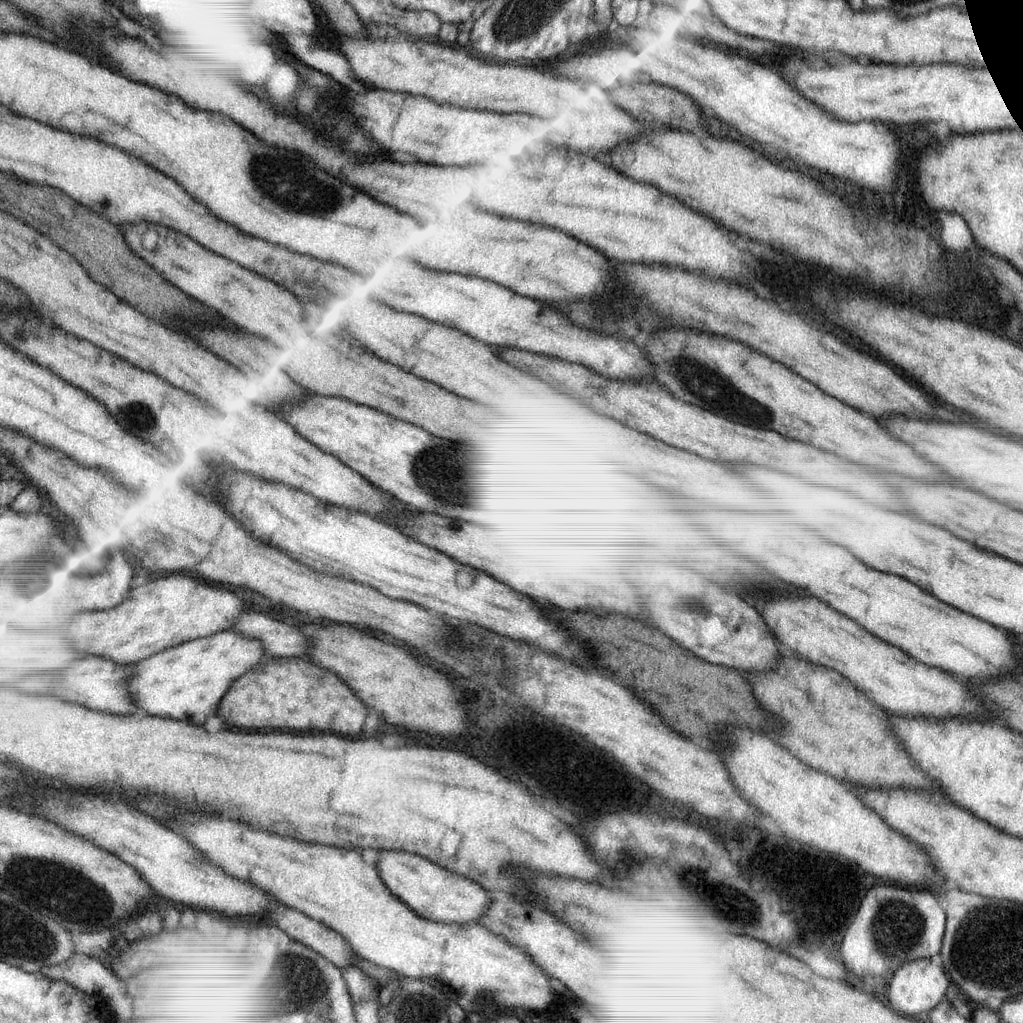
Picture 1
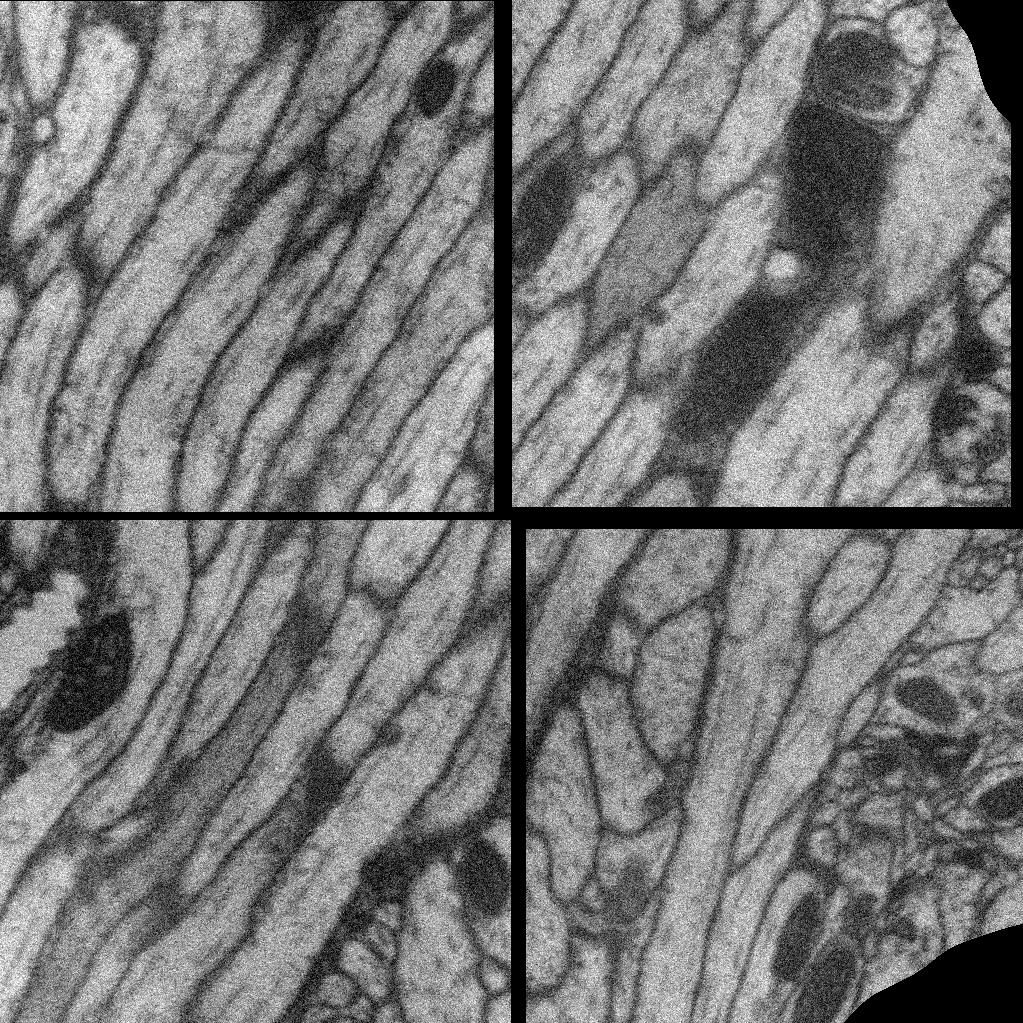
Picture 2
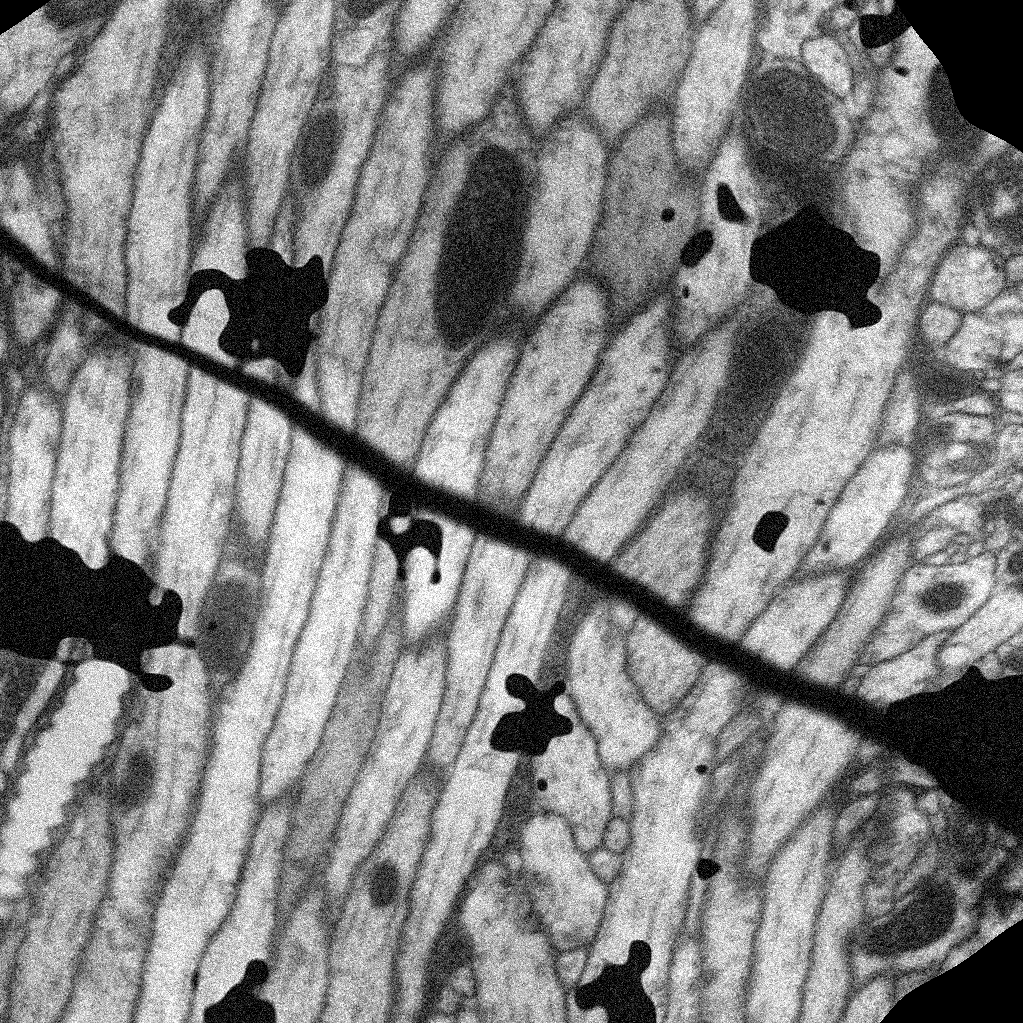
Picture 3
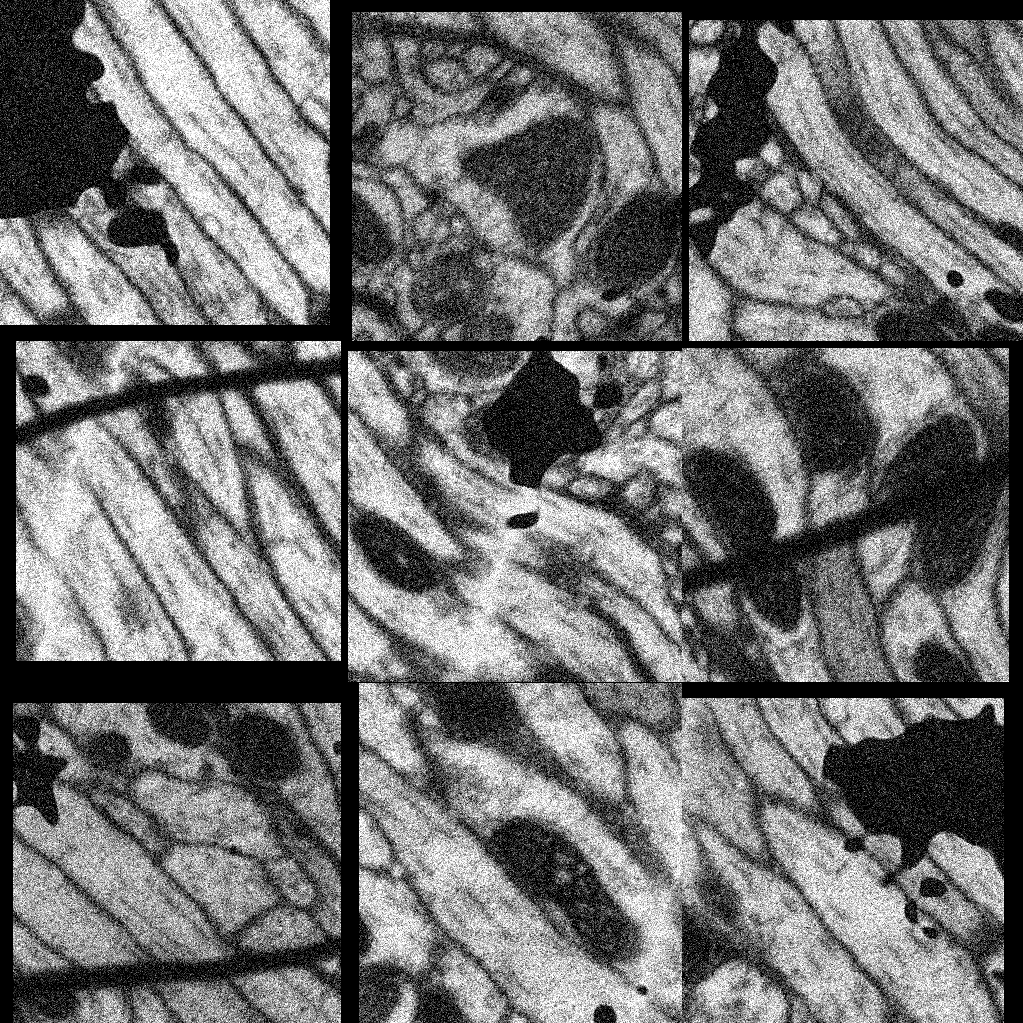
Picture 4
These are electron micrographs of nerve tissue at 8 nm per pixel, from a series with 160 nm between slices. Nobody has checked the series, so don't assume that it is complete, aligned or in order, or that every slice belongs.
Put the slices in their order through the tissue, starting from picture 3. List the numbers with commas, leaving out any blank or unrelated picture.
3, 2, 1, 4

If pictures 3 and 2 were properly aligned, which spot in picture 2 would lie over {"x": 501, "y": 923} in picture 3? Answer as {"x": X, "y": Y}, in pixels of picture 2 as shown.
{"x": 437, "y": 870}

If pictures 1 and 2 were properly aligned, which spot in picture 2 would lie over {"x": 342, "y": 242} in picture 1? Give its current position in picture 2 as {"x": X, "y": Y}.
{"x": 150, "y": 617}

